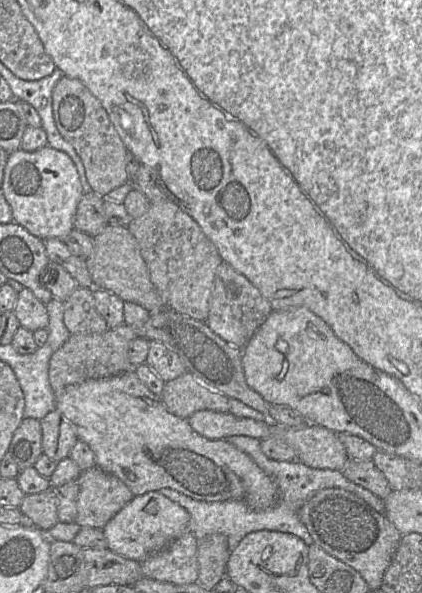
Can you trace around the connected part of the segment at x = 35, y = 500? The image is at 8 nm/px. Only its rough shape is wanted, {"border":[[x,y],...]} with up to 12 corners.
{"border":[[50,488],[25,495],[18,508],[35,527],[48,531],[59,521]]}

